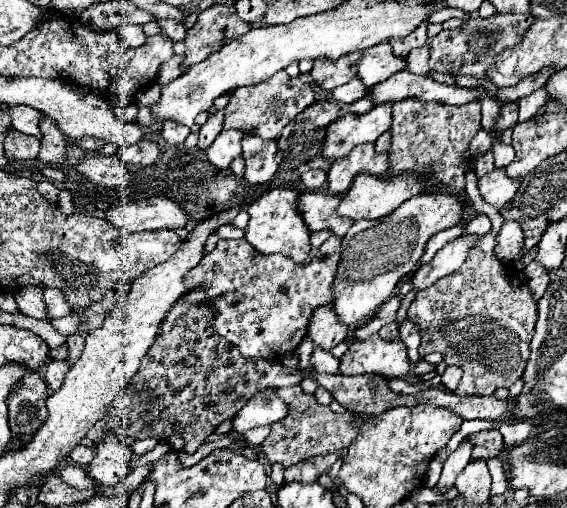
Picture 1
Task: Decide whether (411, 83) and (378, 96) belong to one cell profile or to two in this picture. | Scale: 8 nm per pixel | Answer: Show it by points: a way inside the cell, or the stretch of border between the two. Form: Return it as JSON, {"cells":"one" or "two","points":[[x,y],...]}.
{"cells":"one","points":[[395,89]]}

